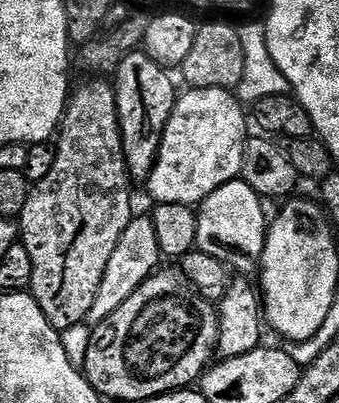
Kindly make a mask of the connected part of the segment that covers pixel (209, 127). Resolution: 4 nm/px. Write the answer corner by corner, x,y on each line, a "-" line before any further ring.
205,88
204,90
188,89
186,93
187,94
180,93
175,99
175,107
169,116
169,124
163,133
159,155
155,161
155,167
151,170
151,176
145,183
145,189
155,197
154,201
156,203
164,202
165,204
181,204
182,206
195,208
202,204
213,192
217,192
217,188
221,188
225,184
236,181
236,179
242,175
243,149
245,148
245,144
249,137
249,131
247,131
247,122
249,126
249,118
248,115
247,118
243,115
243,110
245,110
244,103
240,102
238,97
236,97
232,91
222,90
221,88

